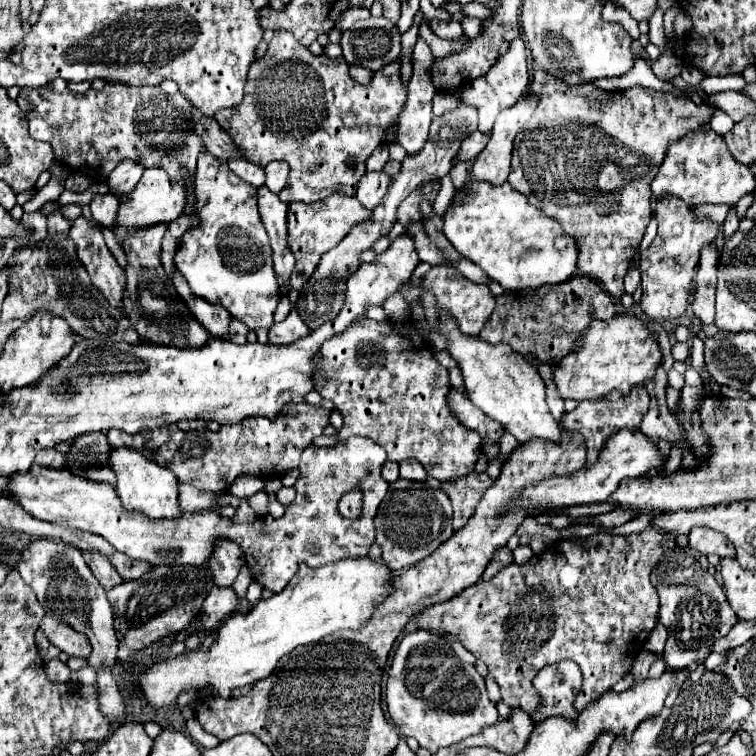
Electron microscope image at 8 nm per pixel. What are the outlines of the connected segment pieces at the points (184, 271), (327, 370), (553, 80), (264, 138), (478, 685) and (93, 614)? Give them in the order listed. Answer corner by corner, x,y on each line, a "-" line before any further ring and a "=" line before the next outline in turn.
203,151
203,155
199,155
197,159
195,195
197,195
195,215
199,217
199,225
195,229
189,229
177,245
177,251
173,257
177,271
187,279
195,295
199,295
201,299
213,305
223,305
233,319
245,323
251,331
259,327
269,329
273,325
273,313
279,305
279,285
271,263
269,237
257,211
257,187
239,179
227,167
225,161
215,159
213,155
=
359,319
345,333
329,339
321,347
321,363
315,377
315,389
321,397
331,399
343,415
343,429
339,441
357,435
379,443
387,451
389,461
417,459
425,471
439,481
453,481
475,469
475,461
481,455
481,439
477,431
463,427
447,405
447,393
451,391
447,369
441,367
427,345
421,345
421,335
411,321
377,323
371,319
=
545,69
533,73
531,89
541,97
535,111
539,125
535,129
519,133
513,147
513,163
509,183
523,193
527,201
541,209
547,217
561,223
563,231
571,235
579,247
579,271
591,279
597,279
613,297
623,295
623,277
631,267
635,247
641,243
645,227
651,219
651,179
657,175
667,147
671,141
679,141
687,131
699,129
711,119
715,107
707,103
695,103
679,93
663,93
645,87
631,87
625,91
601,91
593,95
587,85
555,87
563,85
561,79
549,75
=
275,31
265,57
251,65
243,103
231,109
231,113
229,109
217,111
215,119
231,135
239,153
251,163
259,167
277,159
289,163
289,179
279,193
283,203
315,203
333,191
355,195
355,187
365,175
365,159
385,141
385,135
391,129
397,129
399,115
405,109
407,87
401,81
401,59
403,55
395,59
395,63
387,63
387,67
375,71
371,83
365,87
351,79
349,65
343,63
343,59
329,59
327,55
317,57
307,47
297,43
289,31
=
413,631
407,633
393,657
393,663
387,671
387,685
385,685
385,697
387,697
387,711
391,721
399,727
399,731
403,731
405,737
415,737
419,741
421,747
425,747
429,753
437,753
443,747
449,747
453,743
459,743
465,737
477,735
483,727
495,723
499,719
495,705
489,701
487,691
485,691
485,681
483,677
475,671
473,665
463,663
453,649
449,647
449,643
439,637
433,635
429,631
=
37,539
23,547
21,557
17,561
17,571
23,577
23,581
33,587
39,603
47,611
49,617
57,621
65,621
75,631
81,631
89,637
89,643
93,647
89,655
89,665
97,669
97,687
99,687
99,705
105,717
111,721
121,719
125,715
125,705
121,699
121,693
117,689
117,683
111,675
111,665
115,663
117,653
117,637
113,629
113,609
107,601
105,589
99,585
95,575
91,573
83,553
77,547
71,547
61,541
49,541
49,539

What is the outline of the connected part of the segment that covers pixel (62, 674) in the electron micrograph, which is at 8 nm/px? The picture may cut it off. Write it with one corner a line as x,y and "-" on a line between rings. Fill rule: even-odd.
53,657
45,663
45,671
47,671
47,677
51,681
57,681
57,683
67,683
69,681
69,667
59,661
59,657

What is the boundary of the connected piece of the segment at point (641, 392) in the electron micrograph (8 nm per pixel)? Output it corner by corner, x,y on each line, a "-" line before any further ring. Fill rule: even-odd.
633,387
631,393
619,403
609,403
609,401
603,401
603,399
599,403
583,401
583,403
577,405
575,411
565,413
561,423
563,423
565,429
579,431
587,439
587,463
591,465
591,463
595,463
605,437
613,435
619,429
639,429
641,419
647,413
647,407
649,407
649,393
645,391
645,387

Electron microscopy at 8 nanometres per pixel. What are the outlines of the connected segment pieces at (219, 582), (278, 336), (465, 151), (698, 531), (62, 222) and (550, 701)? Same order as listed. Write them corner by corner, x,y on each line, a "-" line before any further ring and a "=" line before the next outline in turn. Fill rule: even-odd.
223,539
221,543
215,545
215,551
209,558
209,567
211,567
211,574
215,579
217,587
231,587
241,571
245,563
243,553
240,547
=
291,309
291,313
287,315
285,321
275,323
269,329
269,343
291,345
291,343
295,343
295,339
303,339
309,333
311,333
311,329
305,325
305,321
299,317
299,313
295,309
=
479,131
471,133
467,139
463,139
461,149
459,149
459,155
455,155
453,163
473,161
483,151
483,147
487,145
487,139
489,139
489,135
485,135
485,133
479,133
=
693,527
689,533
689,547
697,549
703,555
719,555
719,557
735,557
733,543
719,531
707,527
=
53,213
47,217
47,229
51,235
55,233
55,229
57,229
57,233
67,233
69,227
71,227
71,221
67,221
61,213
=
559,661
543,667
533,679
533,685
543,697
543,707
531,715
533,723
539,723
551,715
575,719
577,711
573,703
581,691
581,671
575,661

